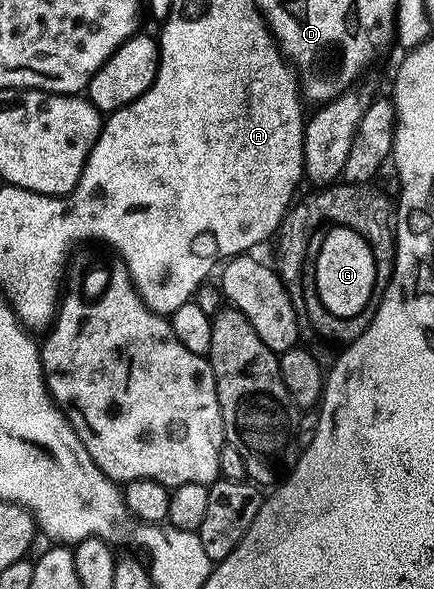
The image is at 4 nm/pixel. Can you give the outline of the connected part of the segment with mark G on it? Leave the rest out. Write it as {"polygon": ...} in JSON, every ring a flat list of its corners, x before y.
{"polygon":[[331,226,323,234,323,247,316,261,316,289,330,314,340,319,360,313,372,297,376,269,370,243,360,233,344,226]]}

